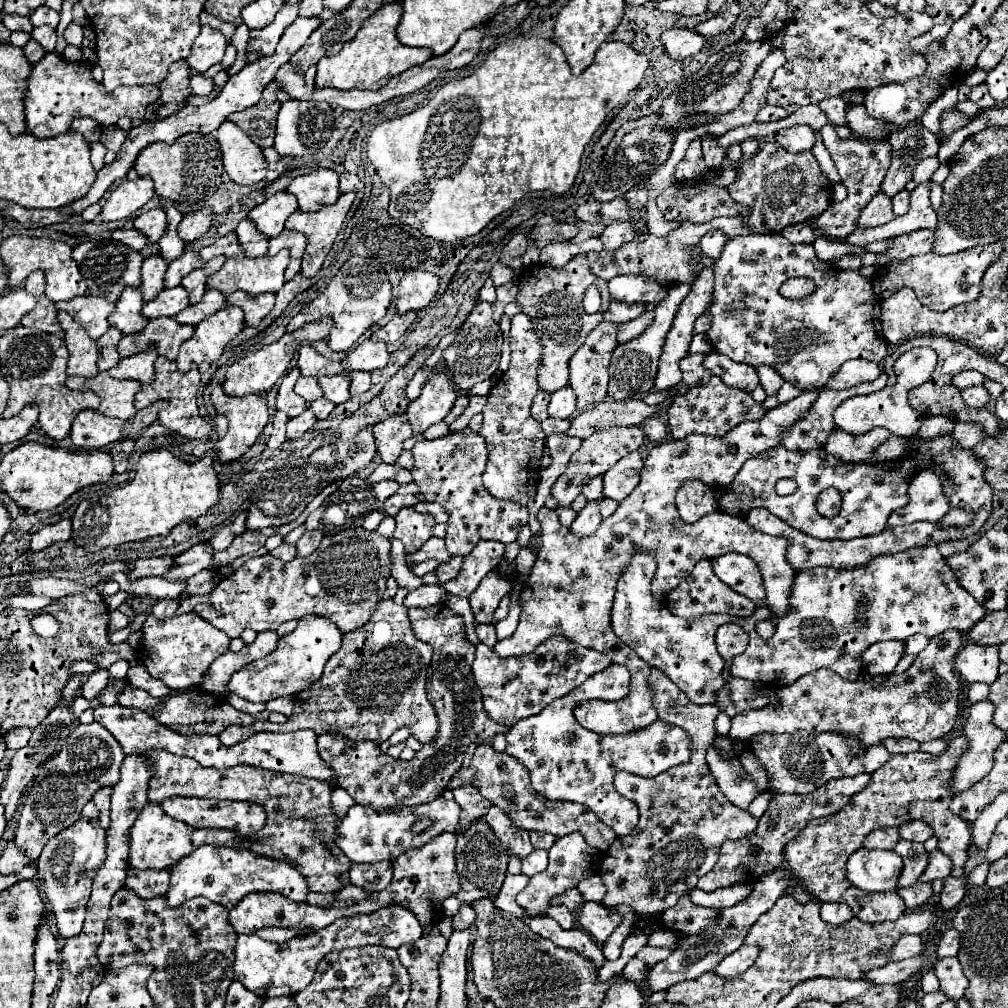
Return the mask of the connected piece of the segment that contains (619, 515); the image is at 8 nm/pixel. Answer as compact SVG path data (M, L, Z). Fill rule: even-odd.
M816 390L802 392L798 398L770 410L762 420L742 422L722 438L688 436L686 440L672 440L654 446L644 460L638 486L620 502L612 516L602 520L600 528L590 536L580 538L570 534L570 530L558 522L554 510L540 508L538 520L542 524L542 548L520 594L520 622L510 638L500 640L494 646L494 652L500 658L522 656L534 652L544 640L558 634L580 646L604 652L612 662L624 664L630 670L630 692L618 701L588 700L580 704L580 708L576 708L576 720L596 734L628 734L654 724L658 716L652 708L650 690L646 686L650 666L640 660L630 646L618 640L610 628L616 580L620 578L632 552L638 548L648 548L658 560L658 568L652 578L652 594L658 600L666 600L666 596L692 572L700 558L740 552L758 564L766 588L766 604L772 614L784 616L790 608L790 592L796 580L796 572L786 558L788 538L756 532L742 516L708 514L696 524L686 524L676 512L674 496L680 484L690 478L702 480L710 486L728 486L748 458L780 444L782 430L806 414L810 404L816 400L816 394Z

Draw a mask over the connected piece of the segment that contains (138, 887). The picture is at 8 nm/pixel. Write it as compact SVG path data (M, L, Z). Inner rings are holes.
M128 868L126 888L134 890L142 898L154 898L168 890L168 870L138 870Z

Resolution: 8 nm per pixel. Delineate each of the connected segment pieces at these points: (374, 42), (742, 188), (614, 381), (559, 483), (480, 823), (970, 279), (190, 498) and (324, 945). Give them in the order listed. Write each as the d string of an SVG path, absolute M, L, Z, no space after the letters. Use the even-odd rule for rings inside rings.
M400 2L384 4L380 10L376 10L358 30L358 34L344 44L340 54L322 58L318 62L318 74L316 74L316 86L330 86L336 90L380 90L392 76L398 76L406 72L412 66L424 64L428 58L432 58L432 52L428 48L410 48L400 44L396 38L396 28L402 18L402 6Z
M766 142L758 150L758 154L754 154L752 158L748 158L748 160L744 160L740 164L736 180L728 186L728 194L732 196L732 200L736 200L736 202L740 202L744 206L750 206L748 216L742 216L742 218L746 220L746 226L750 228L752 234L774 234L774 232L780 232L786 226L812 222L816 216L820 216L830 204L830 194L832 194L830 186L832 184L820 172L818 160L814 158L812 152L790 154L790 152L784 152L784 148L780 148L780 144Z
M676 284L668 290L668 296L656 304L654 308L654 320L652 324L646 328L644 336L636 336L636 340L628 340L628 344L620 344L610 360L610 384L608 384L608 396L612 396L614 400L624 400L628 396L634 396L638 392L650 392L654 388L654 378L658 372L658 356L662 352L662 344L666 340L666 334L672 326L672 318L680 306L680 302L684 300L684 296L688 294L688 284Z
M612 426L612 428L606 428L606 430L600 430L600 432L594 432L590 438L582 440L582 446L580 450L572 456L566 472L556 480L556 484L552 486L552 496L558 500L558 506L564 506L568 508L572 504L572 500L580 494L582 486L590 480L590 478L596 478L600 474L604 474L608 468L612 468L620 458L628 456L630 452L638 450L644 442L644 432L640 426Z
M480 818L476 820L476 824L470 824L468 830L458 830L456 832L456 868L460 874L460 892L458 892L458 900L464 902L474 902L480 898L494 898L498 896L498 890L504 882L506 876L506 866L508 866L508 850L504 848L504 844L500 844L500 840L496 840L496 834L492 832L490 824Z
M998 240L994 244L976 246L976 248L956 252L950 256L940 256L940 254L930 252L924 256L912 256L908 260L892 260L886 266L880 266L876 270L876 274L872 276L874 292L880 300L884 300L898 288L910 286L922 304L926 304L928 308L932 308L936 312L944 312L956 304L976 300L976 296L980 292L980 280L982 280L986 268L992 262L996 262L1000 258L1000 254L1002 254L1002 242Z
M164 448L144 452L140 456L136 476L130 484L112 488L102 496L96 494L78 504L72 518L72 538L78 546L84 546L90 552L98 552L106 546L146 540L152 536L166 536L186 518L198 518L206 514L206 510L218 502L218 492L220 482L212 468L212 456L206 456L194 464L186 464Z
M398 904L380 908L372 914L356 914L350 918L340 918L332 922L328 928L314 932L310 936L296 936L284 944L266 942L254 934L240 934L234 948L234 978L242 982L250 992L260 998L268 996L294 996L296 992L304 990L316 972L318 962L334 950L350 948L350 946L386 946L386 948L400 948L404 944L412 944L422 936L422 926L418 918Z

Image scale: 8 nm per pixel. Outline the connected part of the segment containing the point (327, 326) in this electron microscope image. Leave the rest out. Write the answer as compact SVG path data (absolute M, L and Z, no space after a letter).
M322 318L320 322L312 322L312 324L306 324L304 328L296 330L296 332L288 332L284 334L280 340L256 350L256 352L250 352L246 354L244 358L236 360L232 366L228 366L226 370L226 380L222 384L224 392L230 394L230 396L246 396L246 394L260 394L260 392L268 392L276 380L288 370L288 364L296 352L296 346L304 344L304 342L310 342L310 340L326 340L328 338L328 332L332 330L332 318Z

